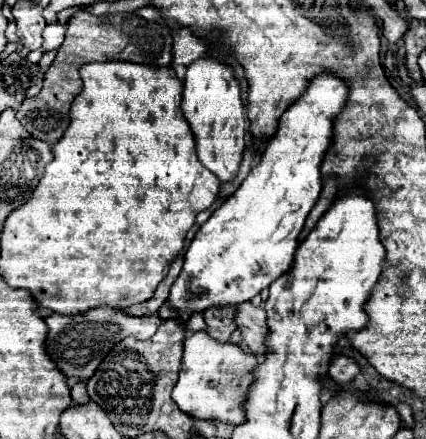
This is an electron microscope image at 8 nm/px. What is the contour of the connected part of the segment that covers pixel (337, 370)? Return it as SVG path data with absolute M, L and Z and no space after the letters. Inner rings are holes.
M338 355L332 359L330 363L330 371L328 375L342 387L346 383L352 383L354 377L360 373L360 365L352 359L352 357L346 357L346 355Z

